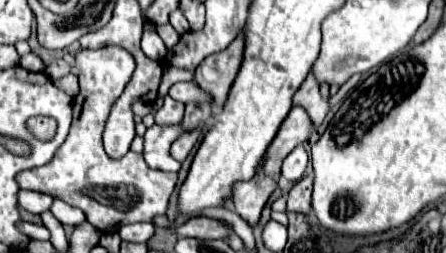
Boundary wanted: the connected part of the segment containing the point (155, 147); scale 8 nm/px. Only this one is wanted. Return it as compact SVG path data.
M152 125L144 135L144 159L152 169L180 171L180 163L170 155L170 145L184 133L182 125Z

